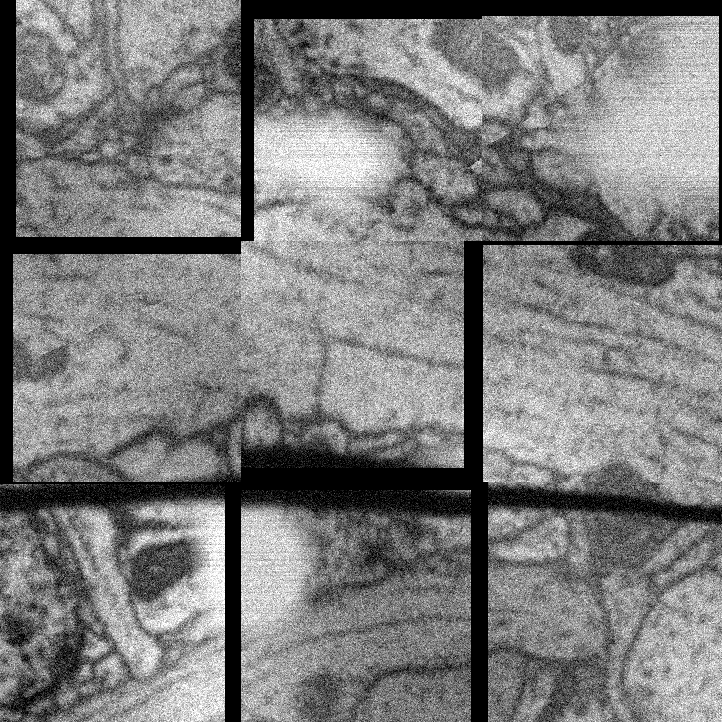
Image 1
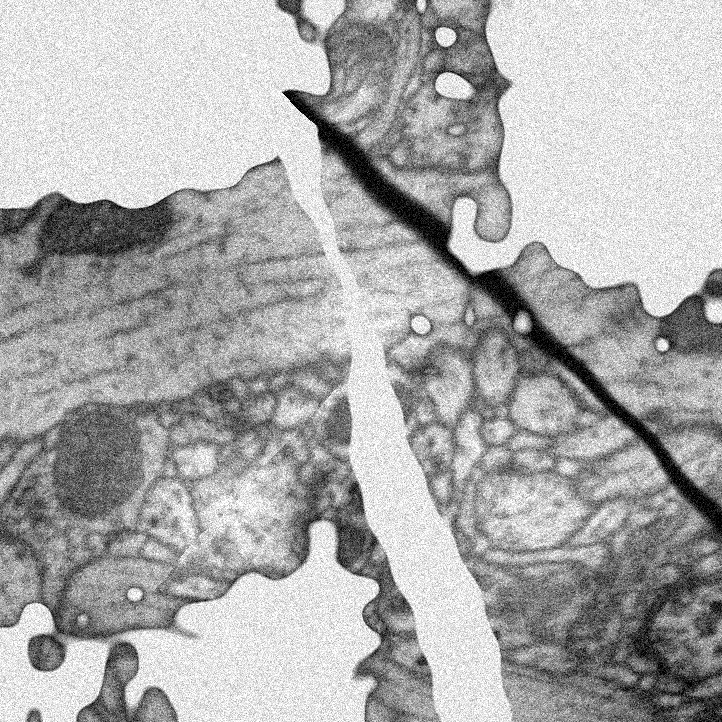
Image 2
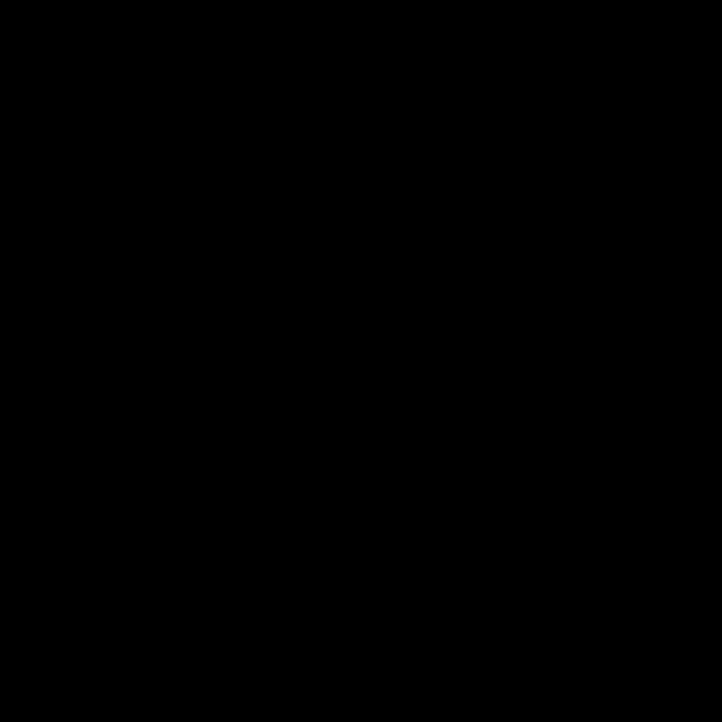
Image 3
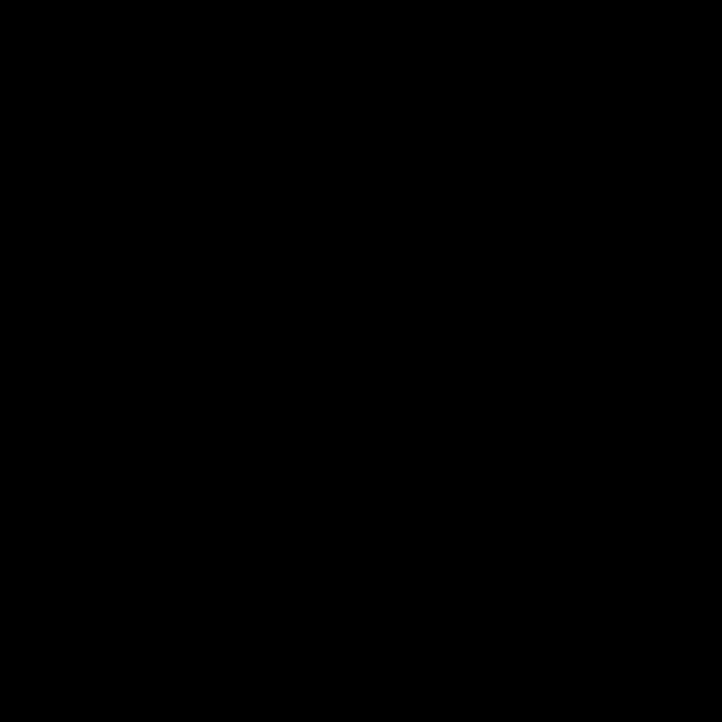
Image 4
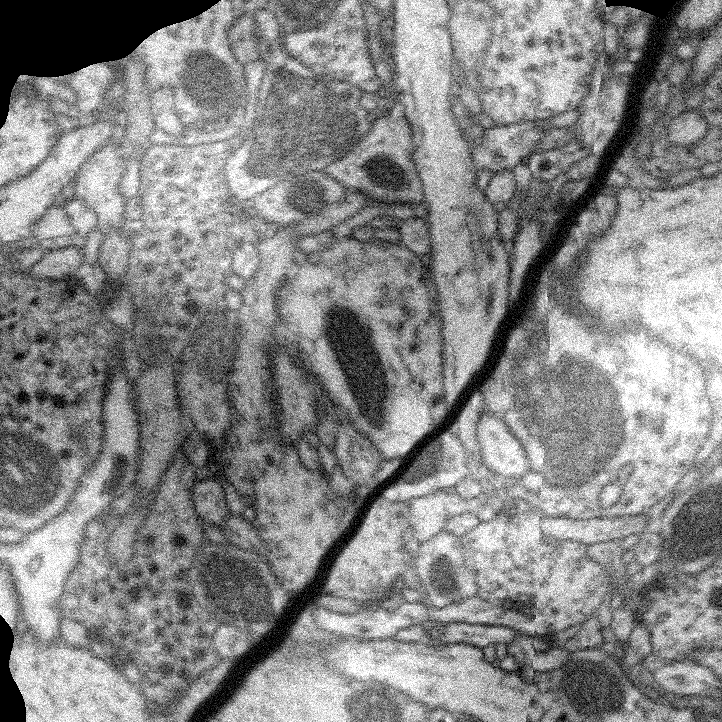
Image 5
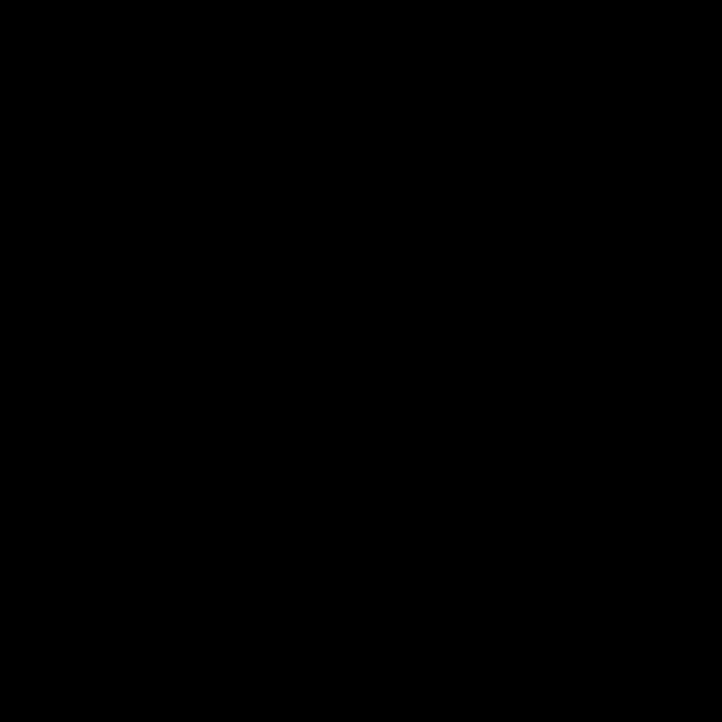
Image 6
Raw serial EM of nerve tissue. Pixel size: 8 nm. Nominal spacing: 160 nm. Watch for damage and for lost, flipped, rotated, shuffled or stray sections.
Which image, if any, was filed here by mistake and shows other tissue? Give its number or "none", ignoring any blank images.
none

